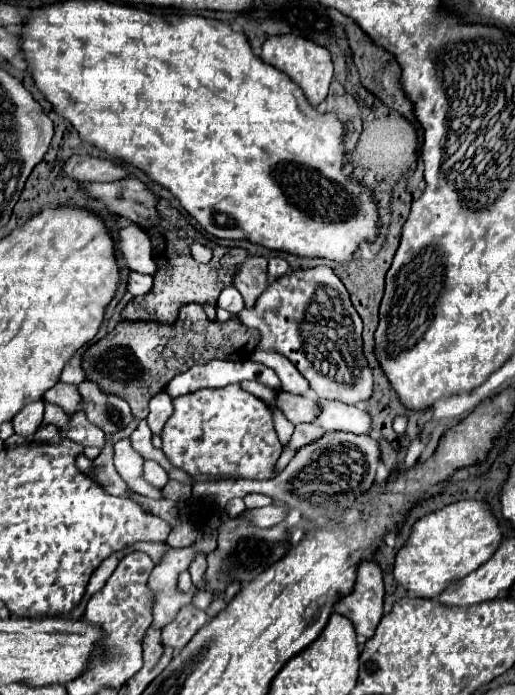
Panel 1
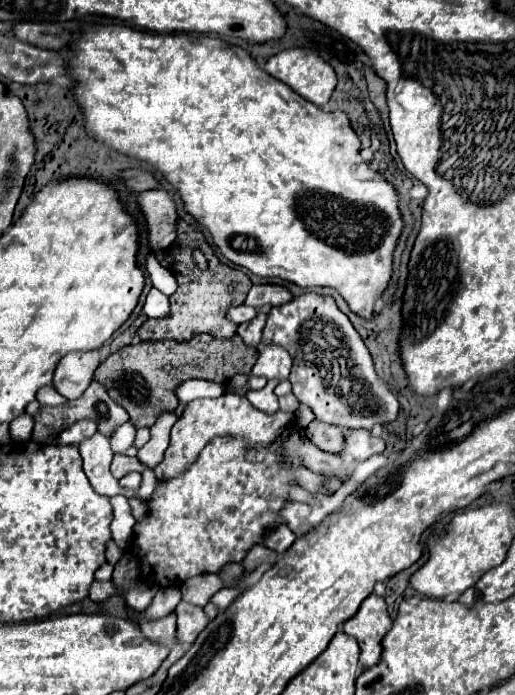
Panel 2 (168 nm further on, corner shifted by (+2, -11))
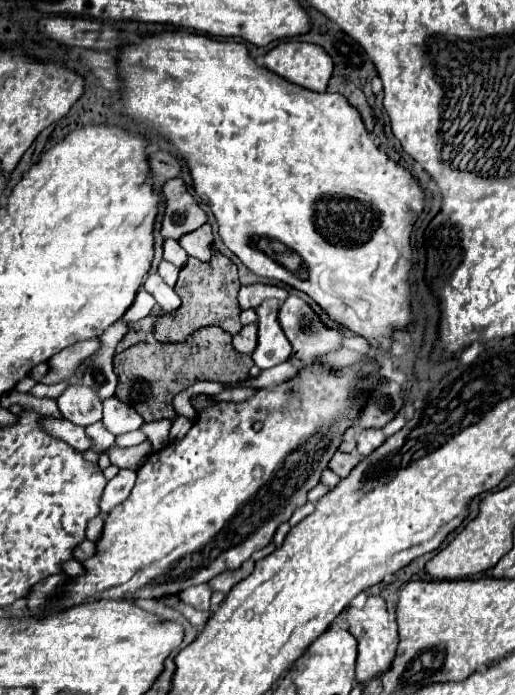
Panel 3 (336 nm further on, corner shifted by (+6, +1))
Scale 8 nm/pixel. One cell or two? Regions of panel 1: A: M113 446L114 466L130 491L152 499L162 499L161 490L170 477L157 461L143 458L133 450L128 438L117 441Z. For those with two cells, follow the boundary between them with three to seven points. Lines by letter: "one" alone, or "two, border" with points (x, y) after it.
A: two, border (144, 458), (141, 465), (141, 476), (160, 490)

